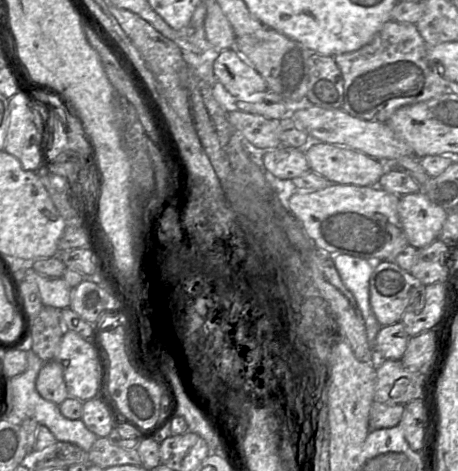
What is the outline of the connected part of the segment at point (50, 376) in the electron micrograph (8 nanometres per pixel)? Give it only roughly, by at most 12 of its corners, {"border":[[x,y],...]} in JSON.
{"border":[[43,363],[35,387],[60,405],[69,397],[62,366]]}

